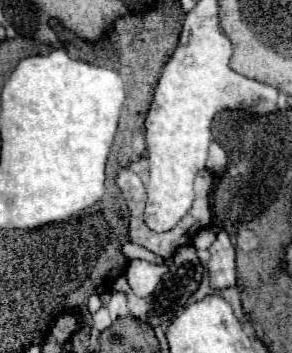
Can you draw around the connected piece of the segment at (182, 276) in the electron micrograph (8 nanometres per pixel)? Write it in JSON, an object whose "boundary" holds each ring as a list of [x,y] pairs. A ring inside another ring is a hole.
{"boundary":[[[184,245],[182,249],[178,249],[178,251],[174,253],[174,257],[172,257],[172,267],[166,271],[164,281],[162,281],[162,287],[158,287],[150,297],[142,299],[142,297],[138,297],[138,295],[134,295],[124,275],[120,275],[120,277],[114,281],[112,293],[124,293],[124,295],[128,297],[128,309],[130,309],[130,313],[132,313],[136,319],[140,319],[140,321],[144,321],[144,323],[156,327],[156,325],[160,325],[160,323],[170,321],[170,319],[186,305],[188,297],[198,289],[198,285],[200,285],[200,281],[202,281],[202,273],[204,273],[204,269],[202,269],[202,263],[200,263],[200,259],[198,259],[198,255],[196,255],[196,249],[194,249],[192,245]],[[154,317],[156,317],[156,319],[162,317],[164,321],[152,321]]]}

